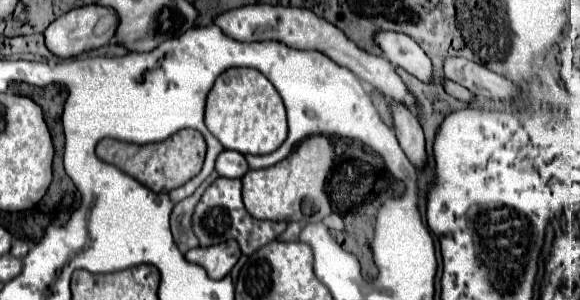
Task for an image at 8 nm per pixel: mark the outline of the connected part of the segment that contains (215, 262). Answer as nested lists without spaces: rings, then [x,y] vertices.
[[[224,241],[210,247],[196,247],[186,253],[186,259],[190,263],[202,265],[212,279],[222,279],[230,273],[230,269],[240,259],[240,247],[236,241]]]

